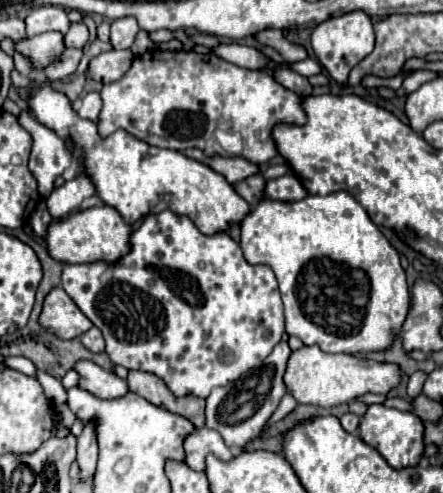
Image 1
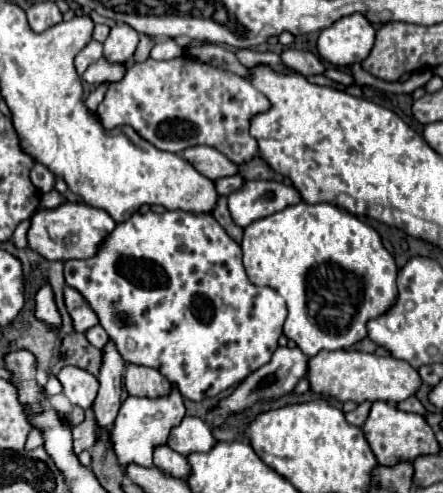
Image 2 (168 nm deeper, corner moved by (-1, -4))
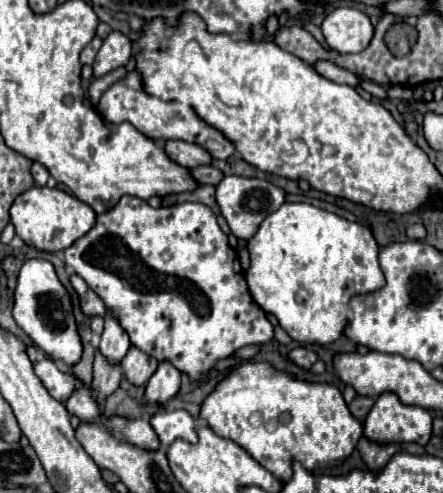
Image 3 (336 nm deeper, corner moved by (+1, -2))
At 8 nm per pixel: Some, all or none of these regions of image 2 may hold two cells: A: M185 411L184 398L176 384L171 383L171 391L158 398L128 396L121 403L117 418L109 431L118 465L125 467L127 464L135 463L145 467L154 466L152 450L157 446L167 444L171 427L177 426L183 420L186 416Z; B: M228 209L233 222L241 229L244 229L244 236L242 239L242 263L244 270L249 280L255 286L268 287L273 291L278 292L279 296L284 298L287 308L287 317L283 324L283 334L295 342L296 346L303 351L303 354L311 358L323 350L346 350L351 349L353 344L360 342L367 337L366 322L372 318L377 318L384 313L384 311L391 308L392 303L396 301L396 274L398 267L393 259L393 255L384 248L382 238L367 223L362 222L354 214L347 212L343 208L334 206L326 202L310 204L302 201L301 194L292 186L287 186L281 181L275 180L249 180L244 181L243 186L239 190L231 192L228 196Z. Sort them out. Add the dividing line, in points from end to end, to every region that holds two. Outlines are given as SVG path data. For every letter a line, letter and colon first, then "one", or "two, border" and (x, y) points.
A: one
B: two, border (301, 201), (255, 219), (244, 229)

